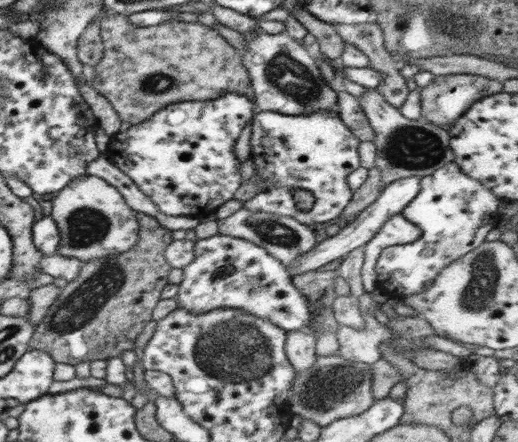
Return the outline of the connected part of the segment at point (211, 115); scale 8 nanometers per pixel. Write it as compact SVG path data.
M227 92L217 99L172 103L141 123L113 135L105 157L128 175L165 215L205 217L233 199L242 184L240 163L233 150L239 134L253 117L254 107L254 102L239 92Z

